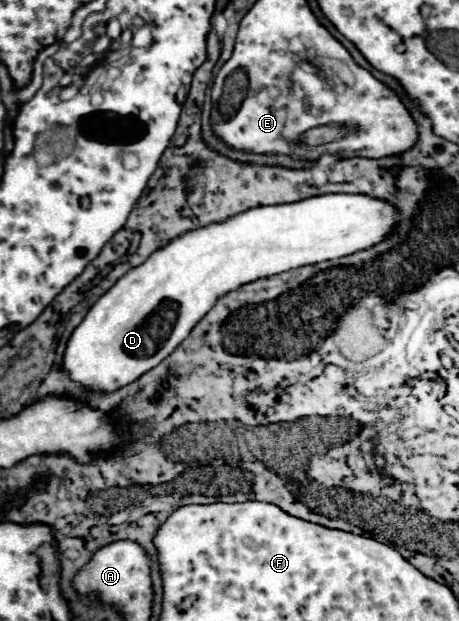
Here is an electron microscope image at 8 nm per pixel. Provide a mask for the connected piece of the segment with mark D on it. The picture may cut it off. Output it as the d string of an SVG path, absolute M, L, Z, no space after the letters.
M318 195L296 203L254 207L218 223L186 231L166 247L154 251L148 261L120 277L86 313L66 343L62 371L76 383L98 393L118 391L146 371L162 363L194 329L194 325L216 305L216 301L238 287L262 277L272 277L304 265L338 259L372 247L394 229L394 207L370 195Z

